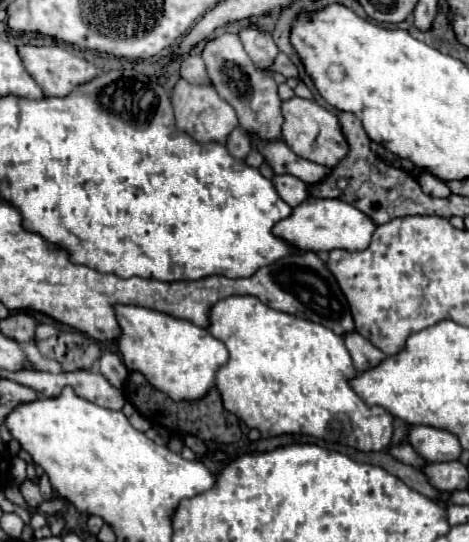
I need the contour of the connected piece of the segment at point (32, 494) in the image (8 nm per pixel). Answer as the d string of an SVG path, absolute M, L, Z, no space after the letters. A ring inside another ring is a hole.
M25 479L21 485L21 495L25 497L25 501L43 501L41 493L39 493L39 485L31 479Z

